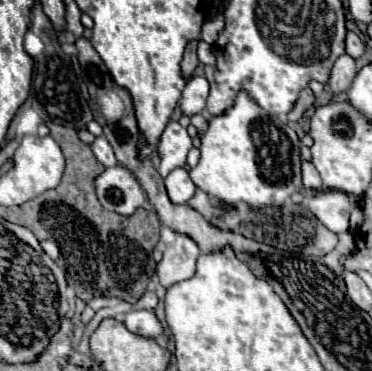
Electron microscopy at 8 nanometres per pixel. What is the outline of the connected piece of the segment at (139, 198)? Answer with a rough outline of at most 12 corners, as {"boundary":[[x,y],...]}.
{"boundary":[[126,167],[104,169],[94,185],[102,207],[132,215],[146,193]]}

